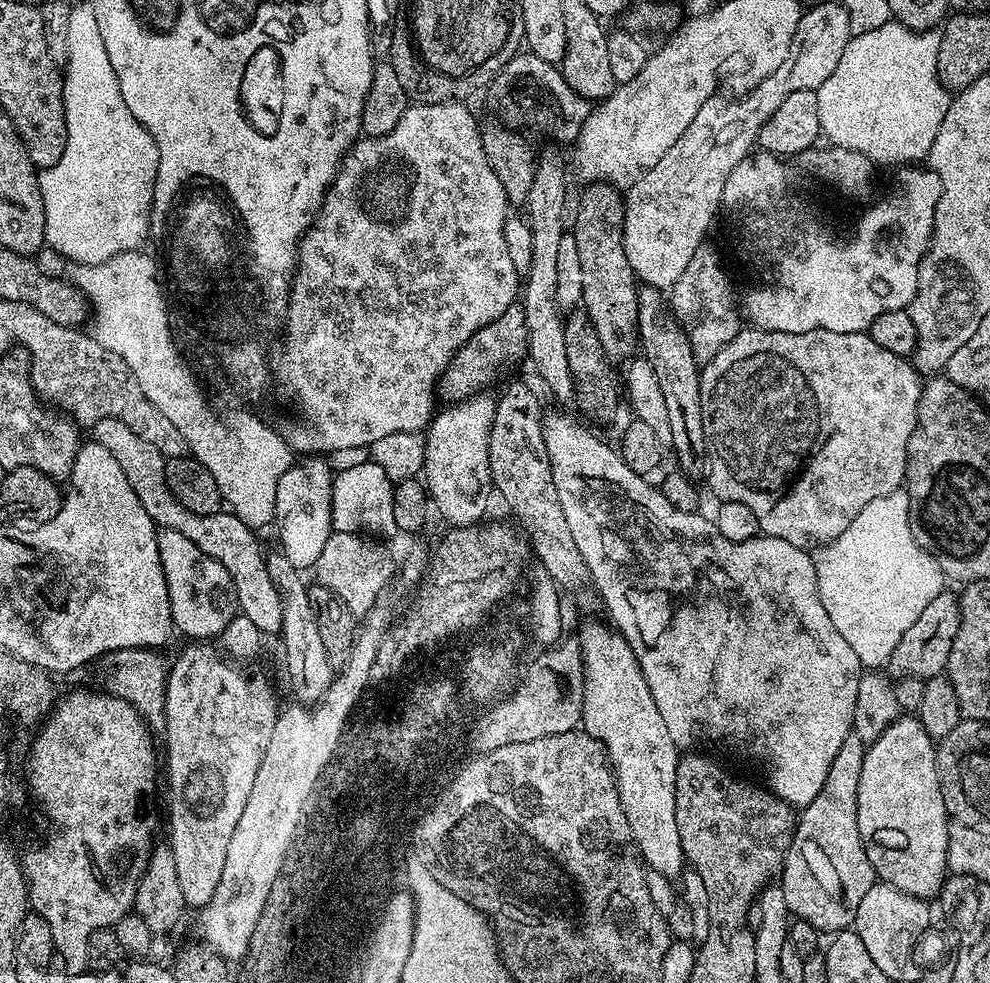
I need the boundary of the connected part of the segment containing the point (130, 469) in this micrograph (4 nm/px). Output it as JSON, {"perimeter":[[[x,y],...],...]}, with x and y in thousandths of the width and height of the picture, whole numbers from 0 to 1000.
{"perimeter":[[[103,425],[99,430],[92,432],[96,451],[107,454],[115,466],[119,466],[119,474],[123,474],[123,482],[127,482],[127,490],[131,490],[135,503],[139,503],[139,511],[143,511],[143,519],[152,523],[154,532],[159,538],[171,537],[180,539],[180,543],[188,543],[204,564],[224,572],[228,576],[228,584],[236,592],[238,613],[245,630],[257,633],[265,645],[271,643],[282,644],[286,637],[286,608],[279,598],[278,590],[271,579],[271,566],[263,558],[259,550],[260,542],[248,535],[233,520],[223,519],[212,523],[196,523],[172,503],[172,494],[168,494],[166,469],[164,463],[152,450],[135,442],[127,429],[119,429],[119,425]]]}

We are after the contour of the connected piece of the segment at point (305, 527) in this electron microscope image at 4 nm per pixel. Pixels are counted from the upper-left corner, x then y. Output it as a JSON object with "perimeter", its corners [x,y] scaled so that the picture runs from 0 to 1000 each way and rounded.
{"perimeter":[[[307,466],[296,471],[285,490],[281,490],[279,523],[283,533],[283,549],[287,552],[285,563],[299,579],[318,579],[321,564],[329,555],[329,547],[335,542],[335,489],[336,477],[331,477],[330,467]]]}

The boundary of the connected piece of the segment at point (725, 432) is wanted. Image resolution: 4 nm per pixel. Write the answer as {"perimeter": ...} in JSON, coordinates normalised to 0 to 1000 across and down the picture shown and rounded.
{"perimeter":[[[753,333],[737,349],[729,352],[729,356],[725,356],[725,360],[721,360],[721,364],[713,367],[707,380],[707,412],[709,413],[709,429],[711,430],[709,452],[710,455],[715,455],[715,464],[713,460],[713,472],[715,468],[715,496],[724,505],[724,510],[736,509],[737,511],[749,511],[749,515],[758,515],[758,519],[762,519],[762,527],[766,527],[768,540],[771,544],[790,547],[794,551],[809,555],[817,555],[816,553],[824,552],[824,554],[827,554],[829,551],[842,549],[846,543],[851,543],[859,535],[859,531],[863,531],[863,527],[867,527],[867,523],[871,523],[871,519],[875,519],[875,515],[879,515],[879,511],[883,511],[883,507],[891,507],[895,503],[906,499],[914,491],[917,474],[917,451],[921,443],[927,437],[925,422],[927,421],[930,394],[930,379],[922,376],[922,373],[914,366],[914,363],[899,360],[899,356],[891,356],[891,352],[887,352],[887,348],[883,348],[880,341],[872,338],[860,338],[859,340],[811,338],[810,340],[802,340],[801,338],[773,338],[770,334]]]}

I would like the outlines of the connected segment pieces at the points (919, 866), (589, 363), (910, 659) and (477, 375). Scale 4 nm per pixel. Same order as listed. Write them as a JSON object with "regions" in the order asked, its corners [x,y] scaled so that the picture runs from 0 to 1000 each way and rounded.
{"regions":[[[[921,726],[910,727],[891,747],[891,751],[887,751],[883,756],[876,758],[873,766],[873,774],[871,775],[871,791],[867,795],[867,844],[869,851],[873,858],[875,869],[879,873],[879,877],[883,881],[886,892],[892,898],[903,901],[907,905],[911,905],[919,911],[928,914],[941,914],[948,908],[954,902],[956,892],[959,890],[958,885],[958,843],[960,841],[960,831],[958,824],[954,819],[952,812],[952,804],[949,803],[949,792],[947,791],[947,783],[945,782],[945,757],[941,750],[935,747],[935,743],[929,738],[928,731]]],[[[582,315],[577,318],[571,327],[571,348],[573,367],[576,372],[576,380],[579,385],[579,393],[581,395],[581,410],[586,410],[586,415],[598,427],[603,427],[606,431],[614,431],[626,419],[626,405],[628,409],[628,387],[622,378],[619,369],[615,366],[613,360],[608,356],[608,348],[604,348],[604,340],[600,340],[598,329],[594,327],[589,316]]],[[[955,600],[931,621],[927,633],[915,641],[911,653],[903,657],[903,665],[899,665],[895,677],[895,684],[901,690],[920,690],[922,692],[939,692],[948,688],[957,681],[960,661],[964,661],[964,651],[968,649],[970,636],[970,612],[967,603]]],[[[519,308],[499,328],[484,334],[462,356],[453,377],[446,384],[446,403],[453,409],[464,409],[482,402],[481,387],[485,391],[497,391],[516,370],[529,366],[533,361],[531,323],[524,308]]]]}

